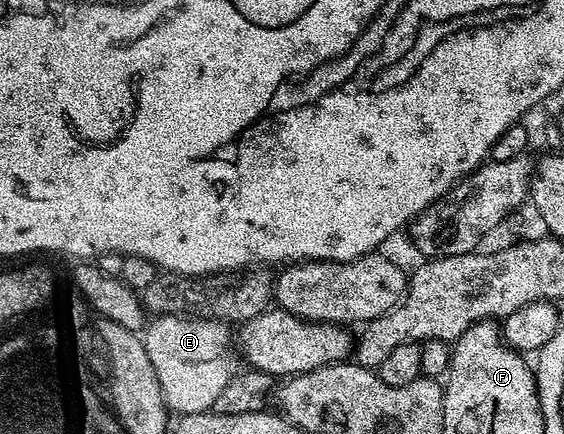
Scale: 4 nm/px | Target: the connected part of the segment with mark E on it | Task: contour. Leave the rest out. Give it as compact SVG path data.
M167 313L154 319L145 327L142 336L145 345L155 350L153 363L167 397L174 400L178 412L183 415L211 411L216 398L227 390L235 377L231 325L194 314Z

